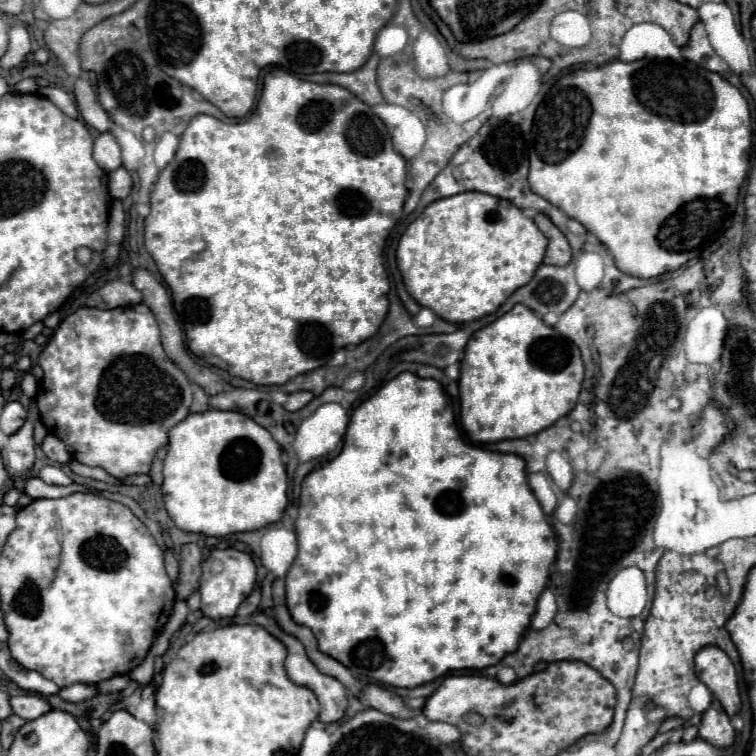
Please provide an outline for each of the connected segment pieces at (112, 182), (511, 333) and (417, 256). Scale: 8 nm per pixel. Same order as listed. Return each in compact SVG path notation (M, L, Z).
M118 168L108 174L108 190L116 200L124 200L132 192L132 176L126 168Z
M516 304L510 312L472 334L460 365L460 380L460 427L472 442L486 444L538 434L566 416L578 402L584 382L584 362L574 342L544 324L544 320L526 306Z
M462 192L448 198L440 198L424 208L424 212L406 228L400 238L396 258L404 284L412 298L434 310L440 318L462 324L498 310L510 294L526 286L532 274L542 264L548 240L540 232L534 220L526 218L520 208L508 200L484 192Z

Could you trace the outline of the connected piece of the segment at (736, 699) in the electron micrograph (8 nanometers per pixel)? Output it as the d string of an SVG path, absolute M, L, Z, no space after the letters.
M706 646L696 654L696 674L710 688L710 692L720 700L726 714L732 718L740 712L740 692L736 668L718 646Z

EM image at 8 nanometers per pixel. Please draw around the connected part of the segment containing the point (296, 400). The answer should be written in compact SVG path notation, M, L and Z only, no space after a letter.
M292 392L292 394L288 396L288 402L284 404L284 408L290 410L290 412L296 412L296 410L300 410L302 406L306 406L312 398L314 398L312 392Z

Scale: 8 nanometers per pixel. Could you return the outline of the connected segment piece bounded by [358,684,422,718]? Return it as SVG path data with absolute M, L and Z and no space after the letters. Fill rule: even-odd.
M366 684L358 698L366 706L372 706L372 708L376 708L384 714L396 716L396 718L414 718L414 716L422 714L422 706L420 708L408 708L400 696L396 696L394 692L390 692L386 688L374 686L374 684Z

